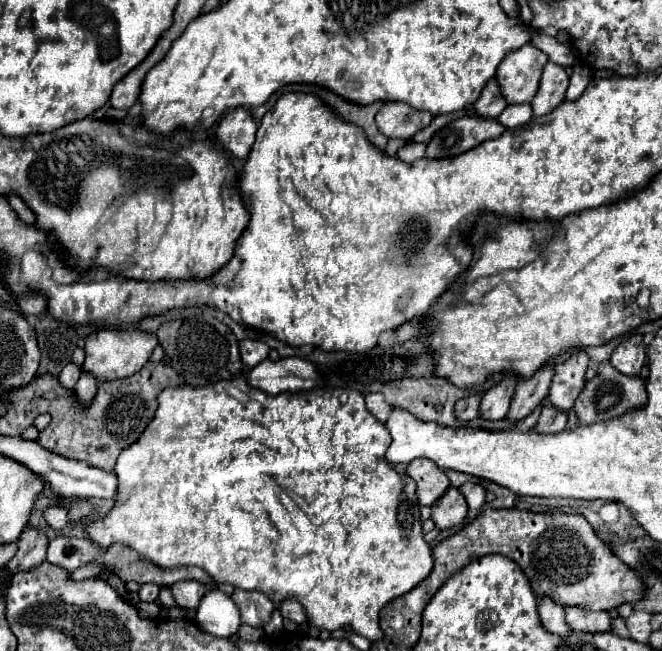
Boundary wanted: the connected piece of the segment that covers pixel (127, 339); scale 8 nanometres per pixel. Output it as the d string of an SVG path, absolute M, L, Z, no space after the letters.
M109 328L97 330L97 332L91 332L89 338L87 338L83 370L93 372L99 378L99 382L125 378L125 376L131 376L133 372L143 368L143 364L149 360L155 346L157 346L157 336L153 332L145 332L145 330L109 330Z

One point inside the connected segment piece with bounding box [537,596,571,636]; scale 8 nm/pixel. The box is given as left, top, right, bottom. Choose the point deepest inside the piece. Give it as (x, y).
(552, 617)

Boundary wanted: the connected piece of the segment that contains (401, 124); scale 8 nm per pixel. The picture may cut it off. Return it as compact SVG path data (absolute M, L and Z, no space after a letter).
M385 102L375 116L381 134L385 134L387 138L403 138L403 140L411 140L421 128L429 126L431 120L433 114L419 112L403 102Z

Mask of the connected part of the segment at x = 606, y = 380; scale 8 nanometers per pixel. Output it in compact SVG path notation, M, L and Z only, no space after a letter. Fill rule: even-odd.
M609 362L599 364L599 372L591 378L575 400L575 412L581 424L593 424L601 420L611 420L623 416L631 408L641 408L645 404L645 380L641 376L625 376L617 372Z

